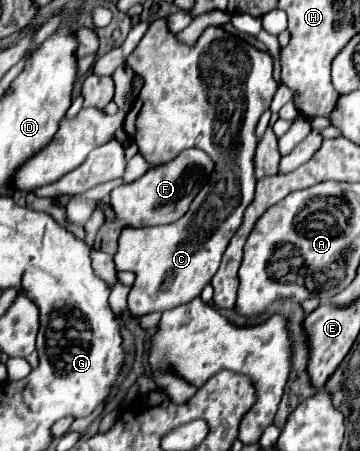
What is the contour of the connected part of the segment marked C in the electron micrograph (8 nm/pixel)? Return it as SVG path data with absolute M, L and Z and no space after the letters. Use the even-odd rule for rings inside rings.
M156 18L150 22L144 38L128 56L126 64L144 78L144 86L138 94L138 112L130 110L124 120L124 130L136 140L140 154L150 165L160 165L173 159L186 148L200 148L210 154L216 162L212 180L198 192L188 212L166 226L150 226L150 228L130 228L126 226L118 238L118 250L114 254L116 270L128 268L136 274L136 282L128 296L128 308L134 316L144 316L150 312L164 312L172 306L188 304L204 286L210 284L216 274L222 254L242 224L244 208L254 198L254 150L256 136L254 128L262 112L268 110L272 96L276 94L278 84L272 78L272 58L268 52L262 52L248 44L246 40L228 34L222 26L208 26L196 44L184 44L178 40L174 32L168 30L166 18Z

